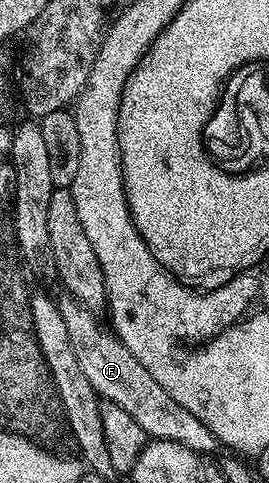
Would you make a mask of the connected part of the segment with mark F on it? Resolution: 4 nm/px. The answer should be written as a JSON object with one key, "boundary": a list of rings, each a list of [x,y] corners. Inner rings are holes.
{"boundary":[[[60,297],[57,304],[61,319],[65,319],[65,328],[69,331],[69,343],[73,343],[73,351],[77,354],[77,364],[100,399],[122,407],[141,426],[141,431],[147,433],[148,438],[181,443],[181,447],[197,455],[211,455],[218,450],[215,448],[220,448],[221,442],[211,429],[201,423],[197,415],[185,411],[177,399],[168,395],[165,387],[161,387],[161,383],[157,383],[157,379],[153,379],[153,375],[149,375],[149,371],[137,363],[133,351],[129,351],[129,347],[125,347],[125,343],[121,343],[110,328],[103,327],[92,310],[79,305],[72,297]]]}

